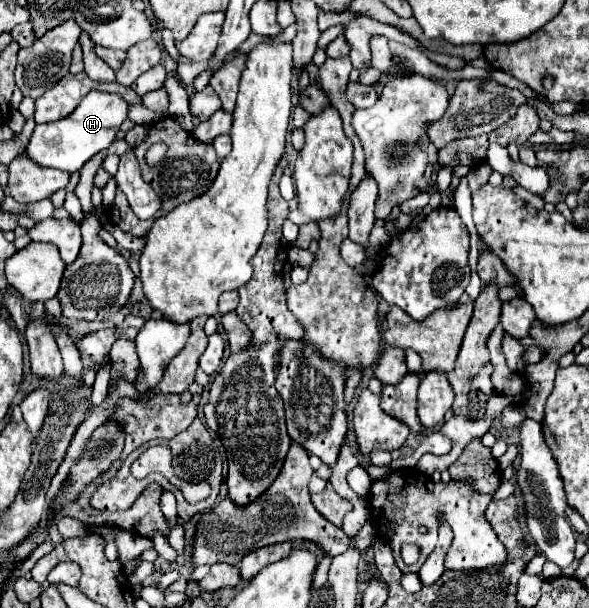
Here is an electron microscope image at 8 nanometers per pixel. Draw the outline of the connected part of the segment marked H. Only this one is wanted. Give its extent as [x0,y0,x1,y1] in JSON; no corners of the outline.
[25,89,131,173]

